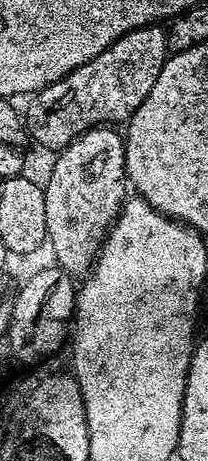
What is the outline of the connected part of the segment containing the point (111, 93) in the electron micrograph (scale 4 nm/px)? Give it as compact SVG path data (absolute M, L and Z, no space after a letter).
M164 25L144 26L119 36L119 40L115 40L115 44L99 52L95 60L87 60L87 64L75 68L55 84L43 88L38 94L28 99L29 107L23 110L23 125L28 137L34 138L45 150L60 152L88 130L97 127L112 127L117 124L115 122L128 123L130 116L139 108L139 104L147 100L147 92L151 92L155 80L159 80L159 72L169 53L169 39Z

